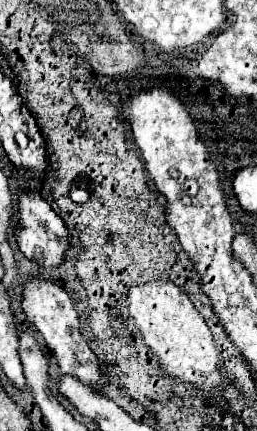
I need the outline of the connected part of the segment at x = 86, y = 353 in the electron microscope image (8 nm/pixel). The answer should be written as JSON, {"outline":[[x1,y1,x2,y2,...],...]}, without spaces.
{"outline":[[32,279,24,287,22,309,24,309,26,317,28,317,28,321,36,325,36,329,42,333,46,345,56,355,62,375,74,375,76,379,82,379,82,383,86,383,90,387,100,385,106,379,104,373,102,373,102,367,98,363,98,357,94,357,94,351,88,347,86,339,80,333,78,313,76,313,74,305,72,305,72,299,60,285,56,285,52,281]]}

